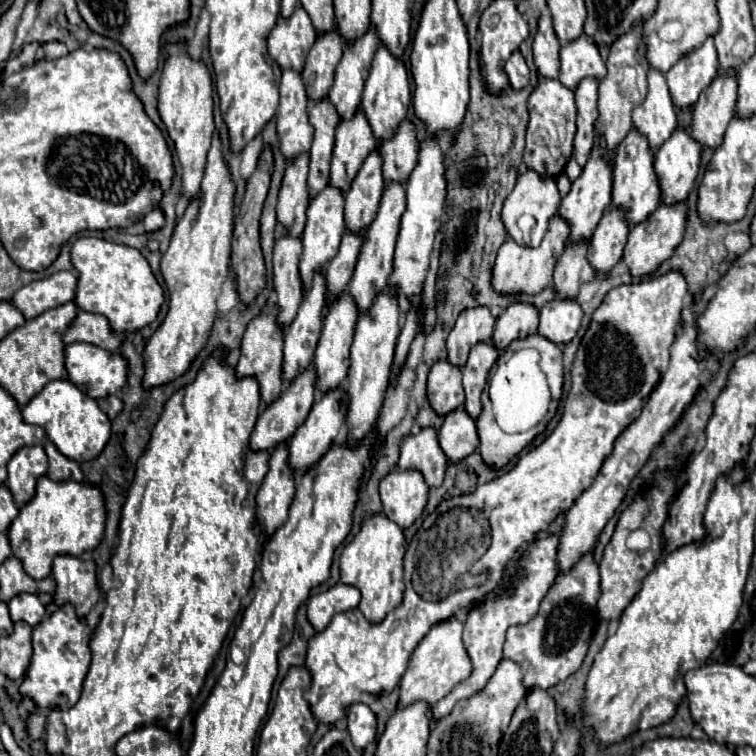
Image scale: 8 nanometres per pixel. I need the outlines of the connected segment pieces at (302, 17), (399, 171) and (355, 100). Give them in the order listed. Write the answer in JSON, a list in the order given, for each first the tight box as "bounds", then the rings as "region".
[{"bounds":[267,6,317,72],"region":[[[297,6],[291,18],[279,18],[277,26],[267,38],[267,50],[281,70],[301,72],[305,66],[307,50],[315,44],[317,32],[307,12]]]},{"bounds":[379,120,419,184],"region":[[[409,120],[401,122],[395,136],[391,140],[385,140],[379,150],[383,156],[383,180],[405,184],[411,176],[411,170],[415,168],[419,150],[413,124]]]},{"bounds":[327,30,379,120],"region":[[[369,30],[363,38],[347,44],[343,50],[343,58],[335,70],[335,84],[327,94],[341,120],[353,118],[361,106],[363,86],[369,76],[377,46],[379,40],[375,36],[375,30]]]}]

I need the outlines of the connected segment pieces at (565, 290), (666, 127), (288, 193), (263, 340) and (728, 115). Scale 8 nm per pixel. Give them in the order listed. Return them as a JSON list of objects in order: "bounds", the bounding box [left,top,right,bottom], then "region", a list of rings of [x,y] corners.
[{"bounds":[553,240,595,298],"region":[[[589,240],[577,242],[565,248],[563,256],[559,258],[555,266],[553,286],[559,298],[575,298],[579,292],[579,286],[595,278],[595,268],[587,260]]]},{"bounds":[633,68,677,148],"region":[[[651,68],[647,72],[647,80],[649,92],[643,104],[635,106],[633,110],[633,126],[647,136],[651,148],[657,148],[673,134],[677,128],[677,118],[665,74]]]},{"bounds":[277,154,309,236],"region":[[[301,154],[287,166],[277,200],[277,226],[291,236],[299,236],[305,228],[305,212],[309,206],[307,192],[309,154]]]},{"bounds":[235,306,283,404],"region":[[[271,306],[267,312],[261,312],[261,316],[257,316],[241,342],[241,356],[239,356],[239,364],[235,368],[237,378],[245,378],[251,376],[259,382],[259,390],[261,390],[261,400],[263,404],[271,402],[271,398],[279,398],[279,390],[283,390],[283,380],[281,380],[281,364],[283,364],[283,332],[275,320],[277,316],[277,306]]]},{"bounds":[691,70,737,148],"region":[[[737,70],[719,72],[711,86],[703,90],[693,110],[691,136],[703,146],[717,148],[723,142],[727,124],[735,116],[737,104]]]}]

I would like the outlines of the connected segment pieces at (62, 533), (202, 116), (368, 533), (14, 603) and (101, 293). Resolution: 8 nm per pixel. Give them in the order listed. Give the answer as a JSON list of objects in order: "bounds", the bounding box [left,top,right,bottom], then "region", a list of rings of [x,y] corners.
[{"bounds":[7,476,105,580],"region":[[[43,476],[37,482],[35,496],[31,498],[31,502],[27,502],[19,510],[19,516],[9,526],[7,536],[9,536],[9,542],[11,542],[13,556],[21,560],[23,570],[31,578],[43,580],[51,574],[51,562],[53,562],[55,556],[67,554],[67,556],[79,558],[85,552],[93,552],[103,538],[103,530],[105,530],[105,502],[103,502],[101,490],[97,486],[89,486],[85,482],[81,482],[81,484],[79,482],[53,482],[51,478]]]},{"bounds":[159,44,215,202],"region":[[[183,44],[169,46],[169,56],[163,66],[161,84],[159,84],[159,116],[169,132],[169,138],[175,142],[175,154],[183,166],[181,196],[189,202],[197,198],[201,190],[203,170],[207,162],[207,152],[211,148],[211,138],[215,132],[213,126],[213,86],[207,66],[189,58]]]},{"bounds":[341,514,405,622],"region":[[[371,514],[363,518],[359,534],[341,552],[341,582],[361,590],[359,610],[369,622],[381,622],[391,610],[401,604],[403,584],[403,554],[405,536],[403,530],[391,522],[385,514]]]},{"bounds":[9,594,45,626],"region":[[[19,594],[19,596],[11,598],[9,612],[11,612],[13,622],[23,620],[31,626],[37,626],[45,616],[45,606],[39,602],[39,598],[35,594]]]},{"bounds":[71,238,165,334],"region":[[[77,238],[71,246],[71,262],[77,270],[75,304],[93,314],[103,314],[115,334],[135,332],[151,324],[165,300],[147,260],[135,248],[101,238]]]}]

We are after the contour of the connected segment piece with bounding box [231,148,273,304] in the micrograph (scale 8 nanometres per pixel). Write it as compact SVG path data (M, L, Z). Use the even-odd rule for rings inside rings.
M263 148L257 162L257 170L247 182L247 192L239 206L239 214L235 216L235 230L233 230L233 242L231 242L231 270L235 274L237 294L245 304L251 304L265 286L265 264L263 264L263 254L259 246L259 218L261 218L263 202L267 198L271 172L273 172L273 154L271 154L271 148Z

